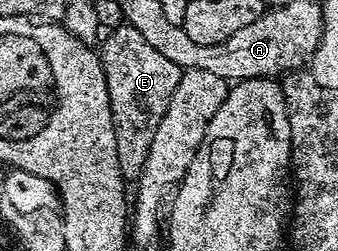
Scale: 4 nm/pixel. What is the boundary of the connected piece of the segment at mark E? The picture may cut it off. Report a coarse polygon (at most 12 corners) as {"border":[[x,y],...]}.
{"border":[[132,25],[101,41],[127,182],[144,170],[184,69]]}

